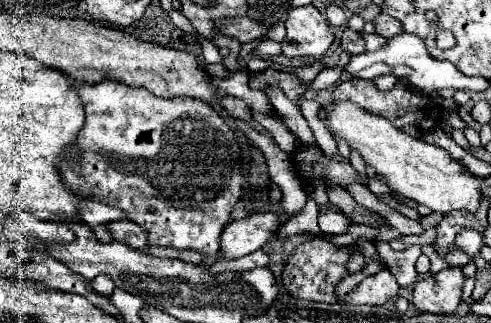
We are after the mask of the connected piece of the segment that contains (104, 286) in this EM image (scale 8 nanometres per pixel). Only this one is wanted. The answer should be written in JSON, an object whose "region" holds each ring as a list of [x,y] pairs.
{"region":[[[96,276],[96,280],[92,280],[92,288],[104,296],[110,296],[114,290],[114,284],[110,276]]]}

